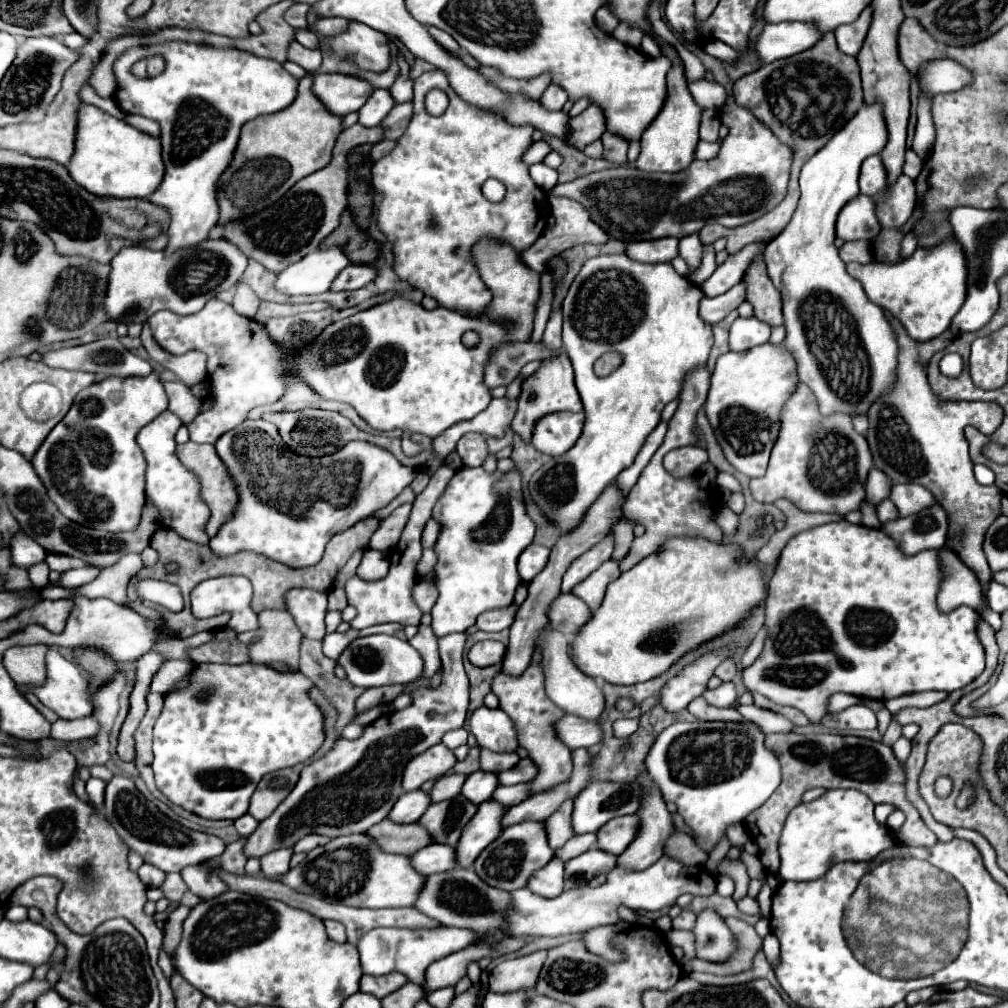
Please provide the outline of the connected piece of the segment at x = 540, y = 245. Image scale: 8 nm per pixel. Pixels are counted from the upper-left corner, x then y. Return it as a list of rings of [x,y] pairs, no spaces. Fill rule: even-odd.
[[[550,197],[550,207],[552,207],[552,215],[556,219],[556,227],[554,229],[546,229],[534,241],[532,247],[528,247],[528,249],[524,249],[524,253],[520,253],[522,261],[528,267],[532,267],[536,273],[542,273],[548,257],[554,257],[554,255],[558,255],[558,253],[562,253],[562,251],[566,251],[566,249],[570,249],[574,245],[580,245],[580,243],[604,245],[608,241],[608,235],[588,217],[588,211],[580,203],[576,203],[576,201],[568,199],[568,197],[566,199],[564,197]]]

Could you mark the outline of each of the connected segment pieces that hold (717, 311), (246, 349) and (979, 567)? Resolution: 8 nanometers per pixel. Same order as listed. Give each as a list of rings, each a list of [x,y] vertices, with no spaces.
[[[740,281],[737,285],[734,285],[730,291],[718,295],[718,297],[704,297],[700,301],[700,317],[714,325],[718,321],[722,321],[732,309],[736,309],[738,305],[746,300],[745,284]]]
[[[210,299],[198,313],[176,315],[170,311],[158,311],[148,319],[148,323],[152,327],[154,339],[168,353],[182,355],[186,351],[198,349],[208,355],[206,387],[212,393],[210,397],[214,399],[214,407],[206,413],[200,413],[188,425],[192,441],[214,443],[220,435],[240,425],[252,407],[280,399],[284,391],[280,377],[286,369],[282,349],[270,341],[264,325],[238,315],[232,305],[220,299]]]
[[[886,313],[886,317],[896,329],[900,343],[898,383],[890,395],[878,399],[868,411],[870,429],[866,433],[866,441],[870,445],[874,465],[884,471],[892,479],[892,483],[916,483],[934,493],[950,519],[946,543],[978,577],[986,603],[986,591],[988,583],[992,581],[992,571],[984,557],[982,543],[986,529],[1000,515],[1002,493],[996,485],[982,487],[974,479],[972,461],[964,447],[964,427],[972,425],[984,435],[992,435],[1002,423],[1002,409],[998,409],[998,405],[994,403],[938,401],[938,397],[932,395],[932,389],[928,385],[924,361],[930,361],[936,351],[946,349],[946,345],[952,341],[952,331],[944,331],[940,337],[916,345],[916,341],[908,337],[898,319],[894,319],[890,313]]]

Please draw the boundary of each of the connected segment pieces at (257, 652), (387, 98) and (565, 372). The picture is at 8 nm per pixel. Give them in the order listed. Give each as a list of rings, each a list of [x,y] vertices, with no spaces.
[[[268,609],[258,615],[260,629],[240,633],[238,639],[250,647],[254,663],[284,661],[298,669],[298,649],[302,633],[296,629],[292,615],[282,609]]]
[[[376,89],[372,97],[364,103],[364,107],[358,111],[360,113],[358,123],[366,127],[376,127],[382,123],[382,119],[390,113],[392,107],[394,107],[392,93],[388,89]]]
[[[560,355],[554,359],[544,359],[542,367],[524,381],[522,393],[518,397],[518,411],[512,421],[512,431],[530,443],[536,421],[540,417],[546,417],[548,413],[558,413],[558,411],[582,411],[582,401],[580,401],[580,395],[574,385],[572,363],[566,355]]]

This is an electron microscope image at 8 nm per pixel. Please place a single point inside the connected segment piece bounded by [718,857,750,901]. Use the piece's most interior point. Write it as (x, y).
(734, 868)

